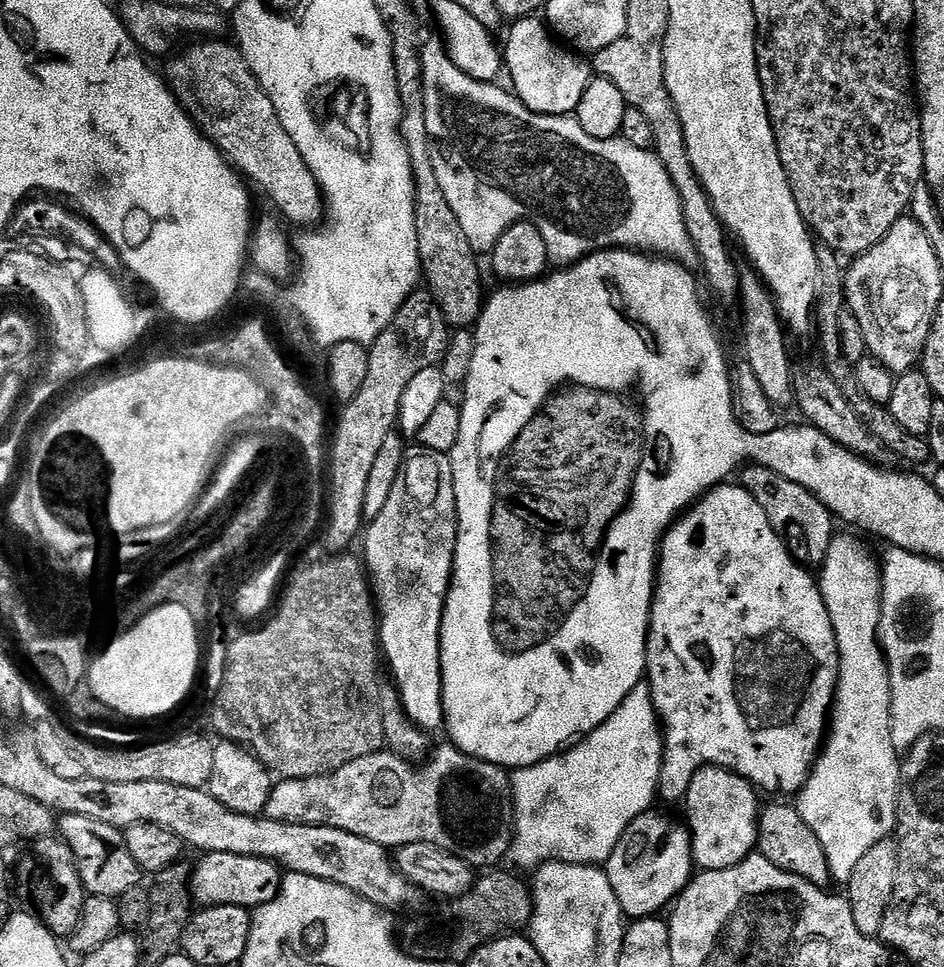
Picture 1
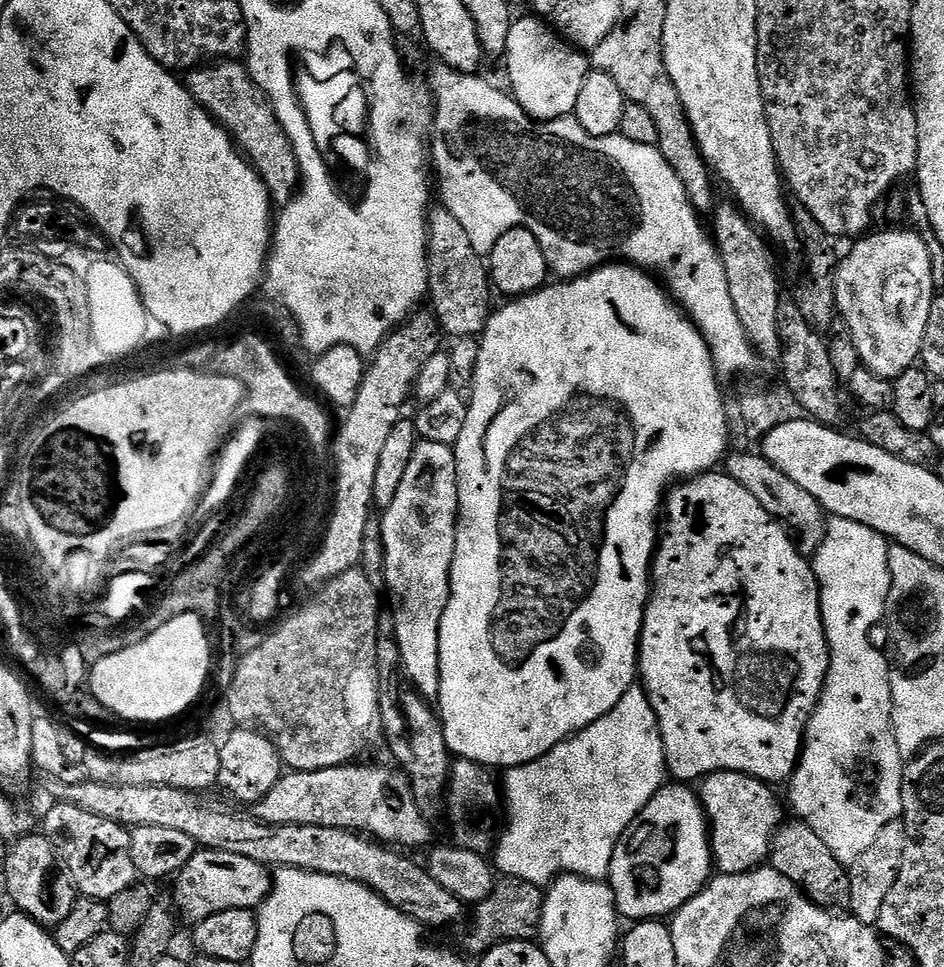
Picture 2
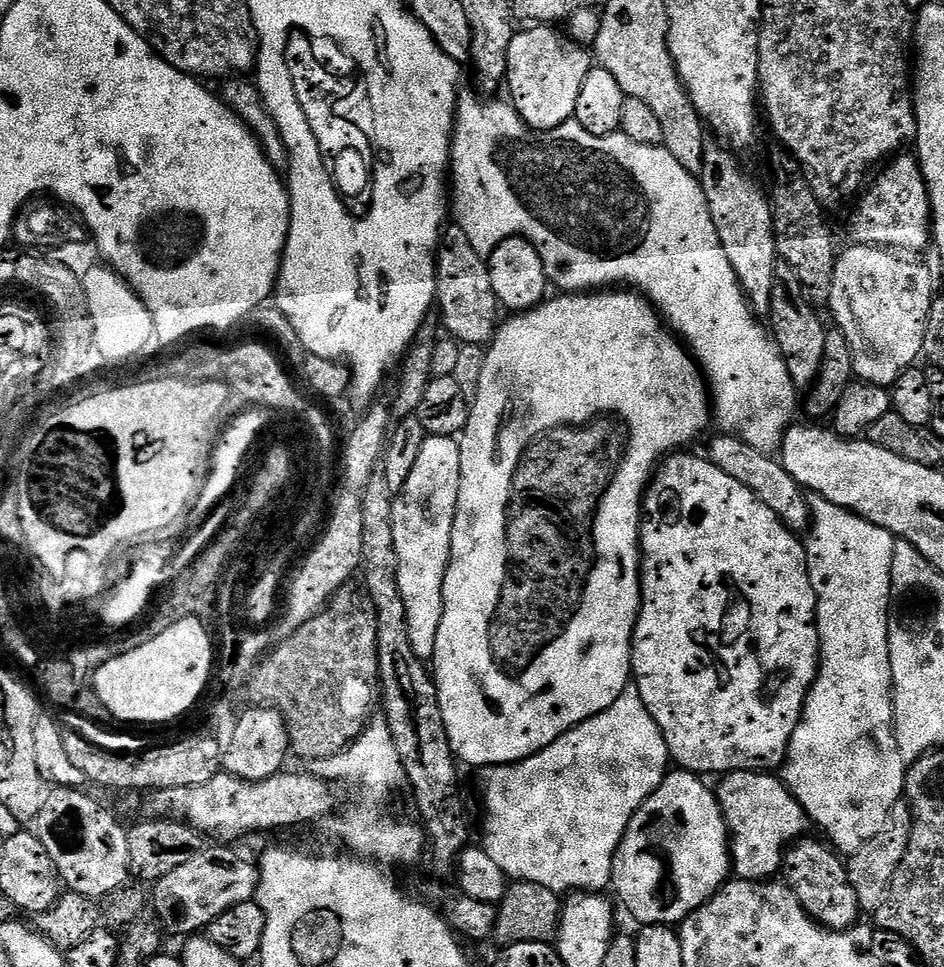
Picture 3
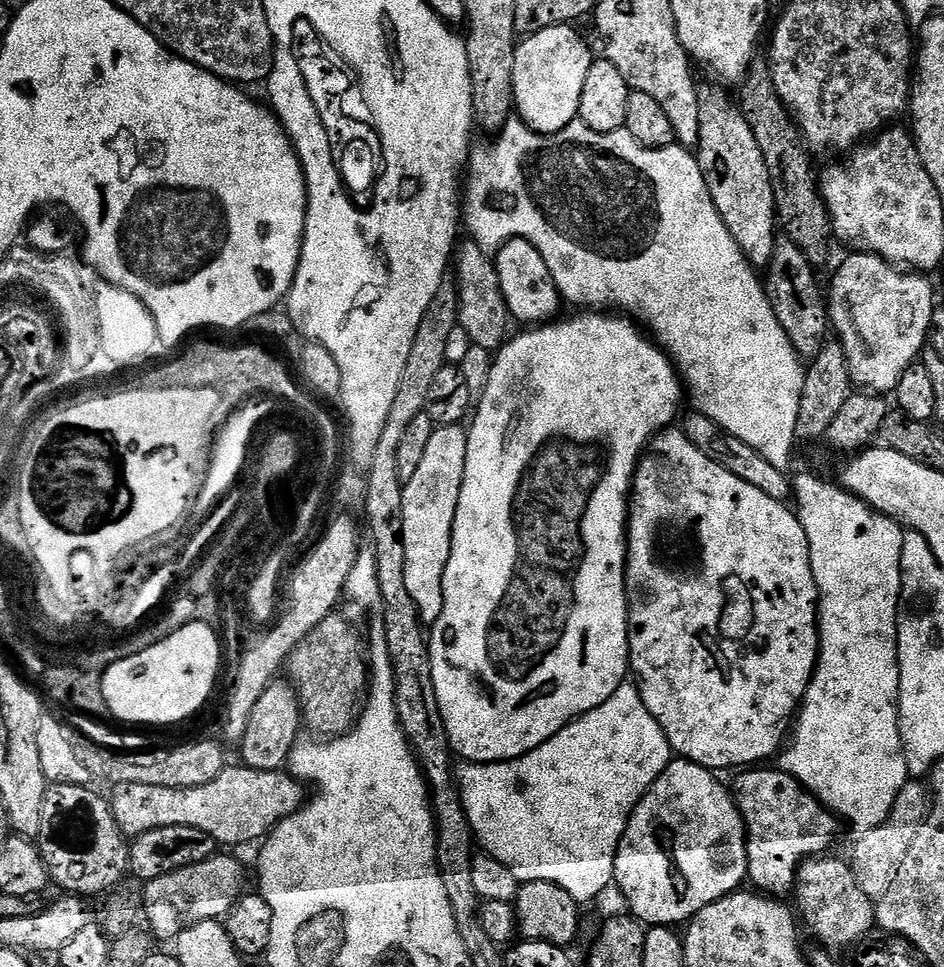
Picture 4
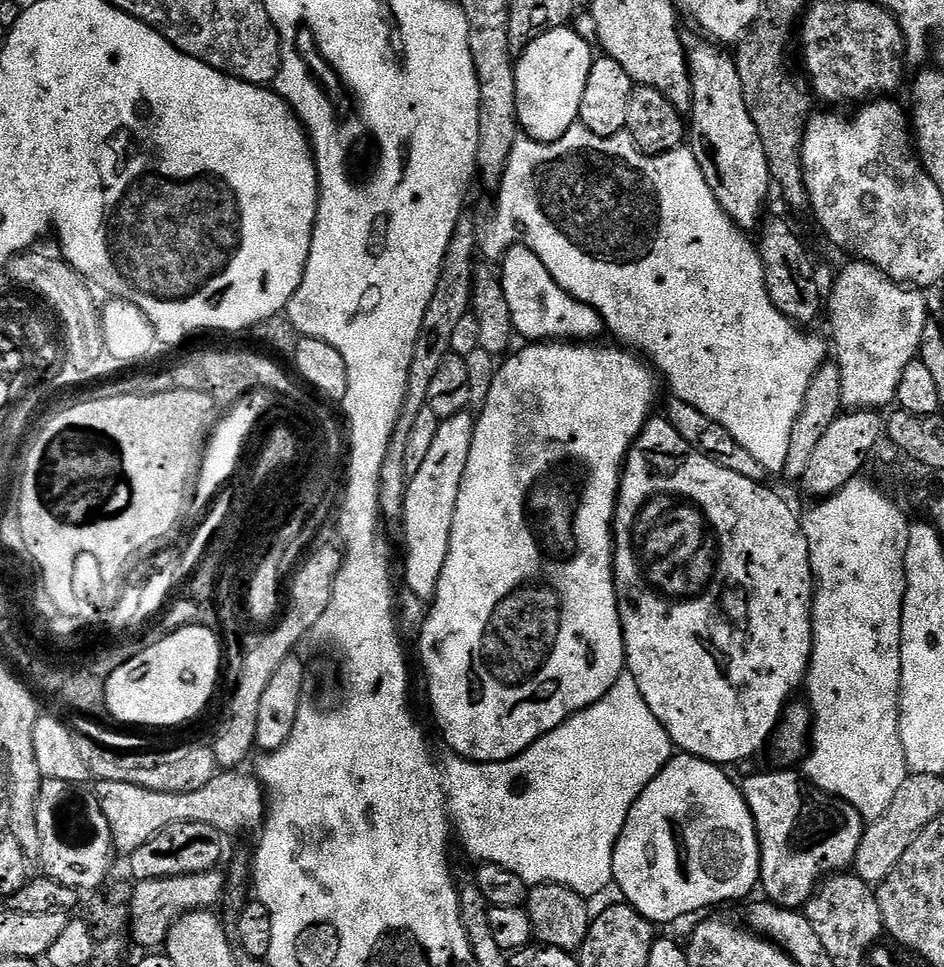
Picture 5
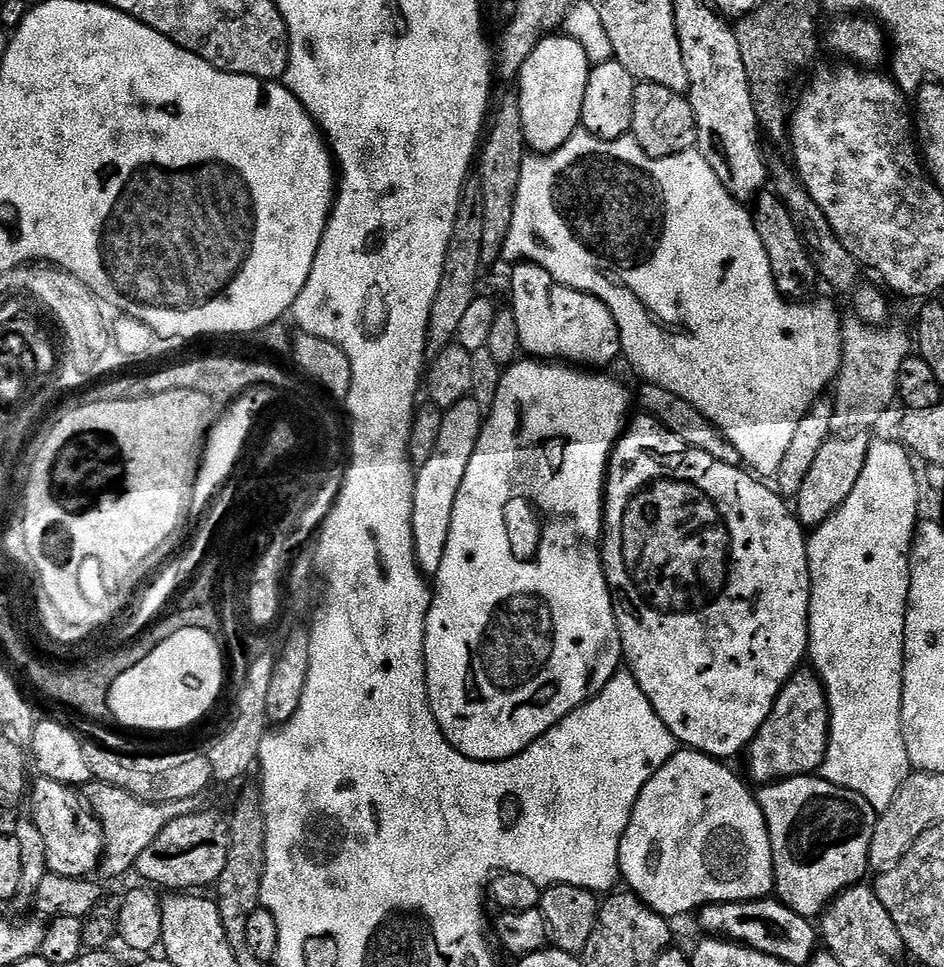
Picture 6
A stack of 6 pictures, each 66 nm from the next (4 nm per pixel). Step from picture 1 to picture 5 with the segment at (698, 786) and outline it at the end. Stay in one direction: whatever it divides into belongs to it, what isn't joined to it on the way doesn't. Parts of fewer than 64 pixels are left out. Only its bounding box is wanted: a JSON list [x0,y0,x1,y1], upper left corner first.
[742,771,866,910]

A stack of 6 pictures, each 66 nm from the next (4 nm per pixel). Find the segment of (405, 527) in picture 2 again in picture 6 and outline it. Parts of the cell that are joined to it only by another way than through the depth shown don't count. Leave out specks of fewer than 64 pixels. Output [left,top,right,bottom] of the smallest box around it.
[412,399,485,577]

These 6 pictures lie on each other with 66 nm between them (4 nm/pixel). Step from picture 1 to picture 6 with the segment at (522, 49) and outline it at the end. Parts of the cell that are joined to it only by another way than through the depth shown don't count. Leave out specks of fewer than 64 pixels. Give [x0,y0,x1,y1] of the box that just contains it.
[518,34,590,154]

